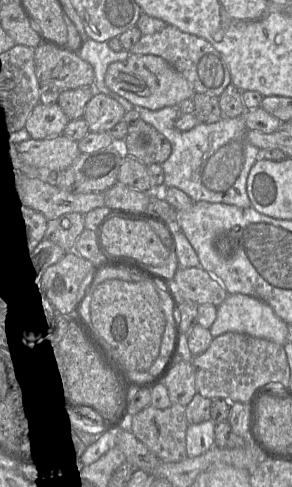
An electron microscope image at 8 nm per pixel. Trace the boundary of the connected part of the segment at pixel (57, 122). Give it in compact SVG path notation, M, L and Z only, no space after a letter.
M39 102L31 111L27 124L36 137L52 137L64 132L70 119L59 104Z

